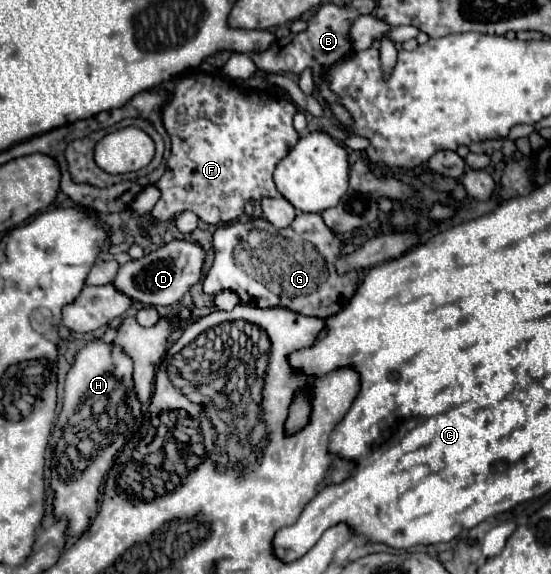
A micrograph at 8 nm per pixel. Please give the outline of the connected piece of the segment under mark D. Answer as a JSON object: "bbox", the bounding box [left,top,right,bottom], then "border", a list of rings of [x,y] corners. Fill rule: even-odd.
{"bbox":[115,239,205,305],"border":[[[173,239],[159,247],[157,251],[137,259],[129,261],[123,267],[119,267],[119,273],[115,277],[115,287],[129,295],[135,301],[141,301],[145,305],[173,305],[179,303],[181,297],[201,281],[203,277],[203,265],[205,265],[205,249],[197,241],[189,239]]]}

